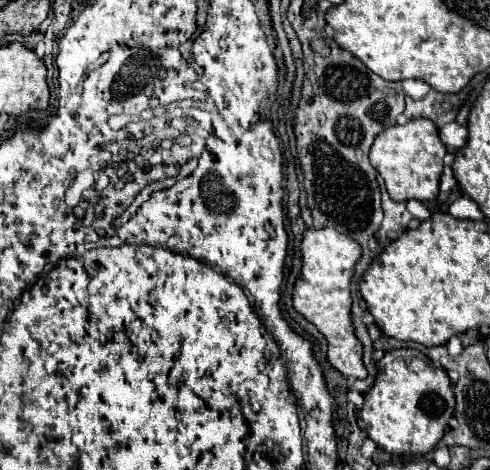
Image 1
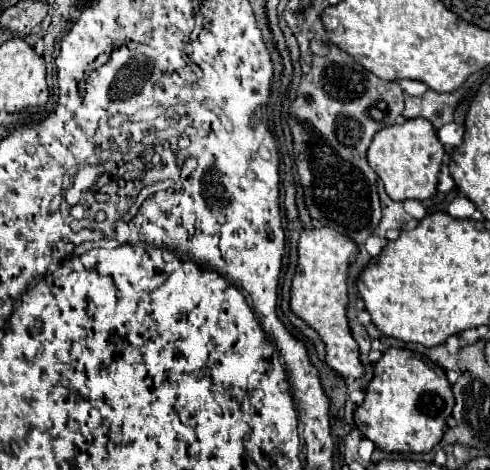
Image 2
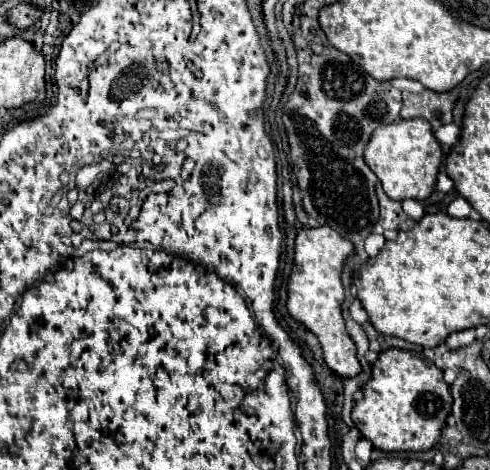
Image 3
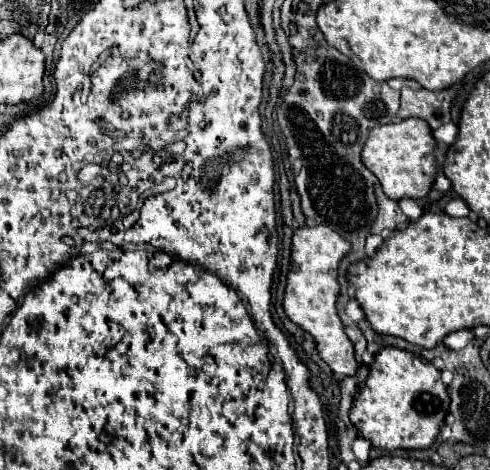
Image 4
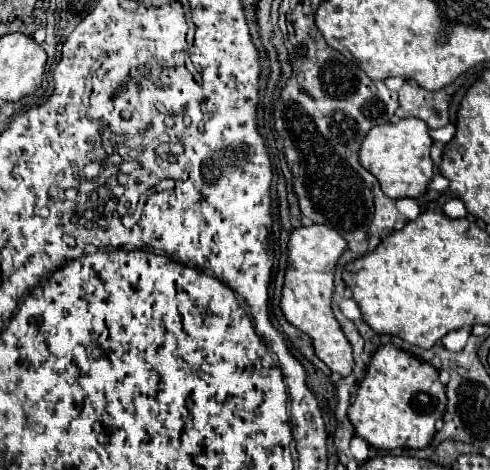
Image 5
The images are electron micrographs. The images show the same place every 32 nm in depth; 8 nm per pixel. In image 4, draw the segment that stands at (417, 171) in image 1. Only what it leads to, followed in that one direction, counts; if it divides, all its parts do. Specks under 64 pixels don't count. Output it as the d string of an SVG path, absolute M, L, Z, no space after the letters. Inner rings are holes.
M416 118L392 122L388 126L378 126L370 132L364 144L362 162L380 180L382 190L388 198L418 200L428 196L436 178L436 140L428 124Z

